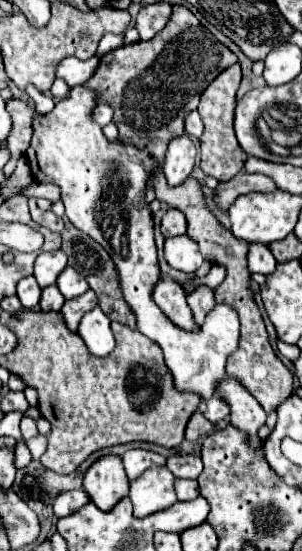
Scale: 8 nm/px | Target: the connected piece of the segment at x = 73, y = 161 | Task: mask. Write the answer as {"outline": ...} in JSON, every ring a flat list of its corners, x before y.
{"outline":[[74,86,52,112,34,114,34,134,30,148,26,150,32,174,38,182,60,186,70,222,78,230,90,234,110,254,120,276,124,300,136,316,136,328,162,346,176,390,196,392,202,400,208,400,226,378,228,356,238,348,238,316,232,306,218,304,212,314,206,316,204,326,198,332,184,332,158,310,152,292,158,284,160,266,156,258,152,212,144,204,146,182,156,162,146,152,126,146,120,140,108,142,102,128,90,120,90,112,96,106,92,98,96,98,94,92,84,86]]}

